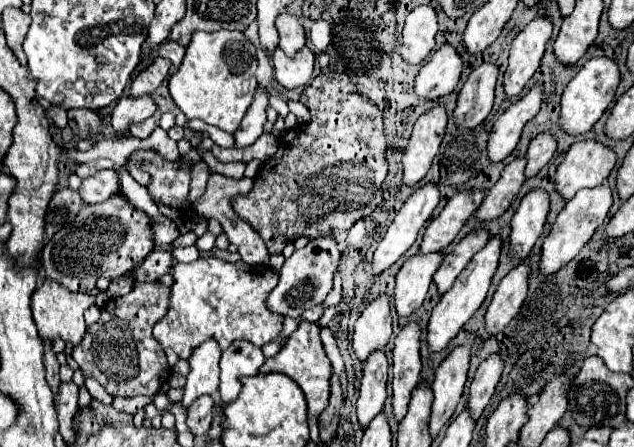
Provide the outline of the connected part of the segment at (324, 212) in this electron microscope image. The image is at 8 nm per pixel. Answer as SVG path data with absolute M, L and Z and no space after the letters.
M345 74L315 76L303 90L301 102L309 106L311 122L279 136L277 152L261 164L257 186L247 196L233 200L237 214L265 240L269 254L281 254L299 236L333 234L337 242L343 242L349 228L361 218L357 202L369 202L373 194L383 198L381 184L389 170L381 110L365 100Z

